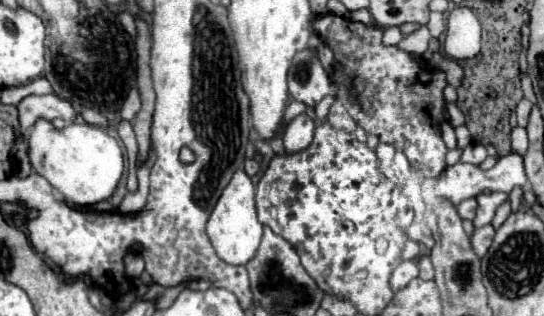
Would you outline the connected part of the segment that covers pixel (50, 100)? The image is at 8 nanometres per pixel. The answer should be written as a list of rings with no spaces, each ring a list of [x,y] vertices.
[[[54,94],[26,96],[16,108],[18,108],[18,122],[22,136],[30,134],[30,128],[38,118],[46,118],[46,120],[62,118],[66,122],[72,122],[76,118],[76,110],[70,106],[70,102]]]

